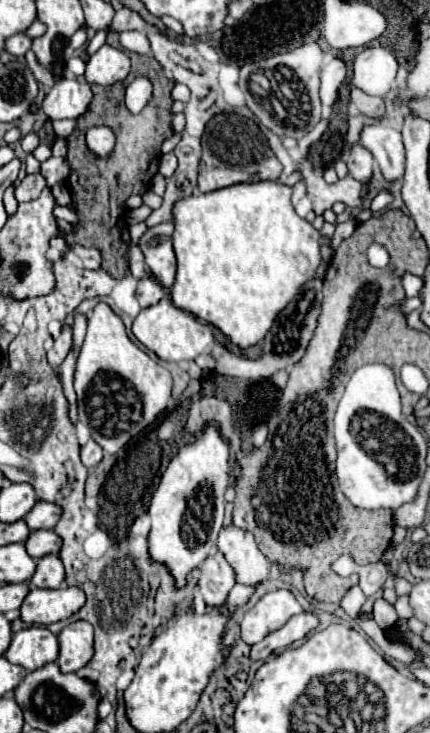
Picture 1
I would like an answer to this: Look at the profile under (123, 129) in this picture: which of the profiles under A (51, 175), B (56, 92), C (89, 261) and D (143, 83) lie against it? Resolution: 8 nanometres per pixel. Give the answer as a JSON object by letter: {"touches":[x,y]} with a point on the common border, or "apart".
{"A":{"touches":[69,169]},"B":{"touches":[90,102]},"C":{"touches":[92,246]},"D":{"touches":[140,110]}}

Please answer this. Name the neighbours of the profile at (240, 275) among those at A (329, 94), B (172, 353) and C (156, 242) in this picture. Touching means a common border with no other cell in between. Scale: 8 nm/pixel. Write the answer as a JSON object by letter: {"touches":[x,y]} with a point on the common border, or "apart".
{"A":"apart","B":{"touches":[179,307]},"C":{"touches":[174,253]}}

